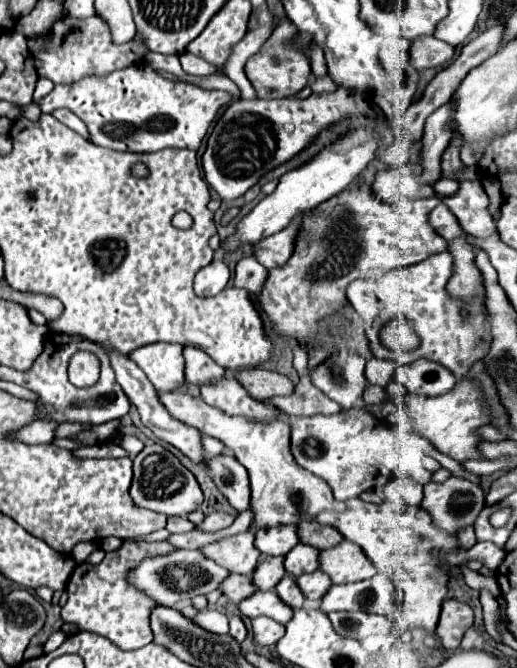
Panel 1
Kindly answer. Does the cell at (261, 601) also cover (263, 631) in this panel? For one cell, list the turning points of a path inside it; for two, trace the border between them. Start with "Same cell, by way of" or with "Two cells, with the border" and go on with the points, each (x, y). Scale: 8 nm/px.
Two cells, with the border (252, 619), (260, 616), (267, 616), (268, 618), (271, 618), (272, 620), (275, 620), (276, 622), (285, 625)

